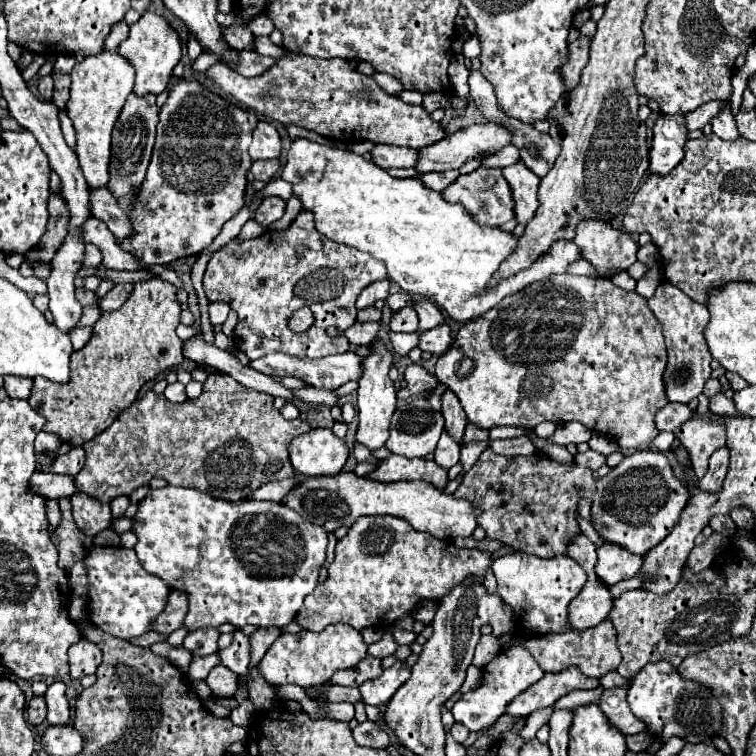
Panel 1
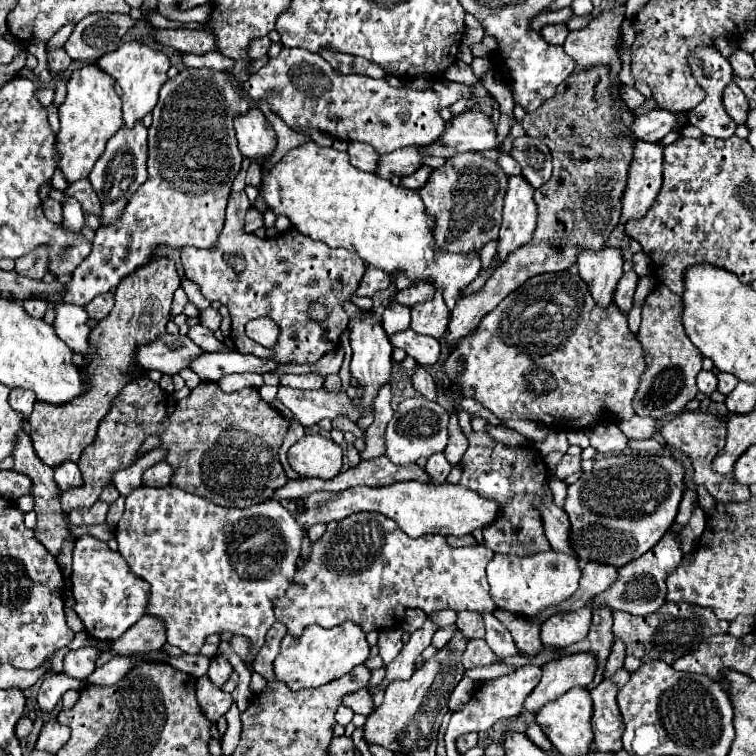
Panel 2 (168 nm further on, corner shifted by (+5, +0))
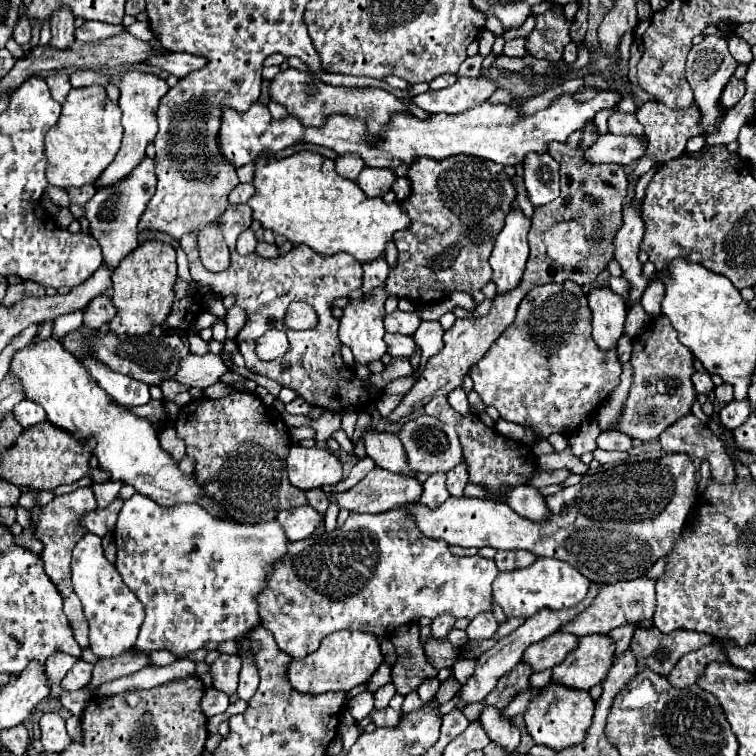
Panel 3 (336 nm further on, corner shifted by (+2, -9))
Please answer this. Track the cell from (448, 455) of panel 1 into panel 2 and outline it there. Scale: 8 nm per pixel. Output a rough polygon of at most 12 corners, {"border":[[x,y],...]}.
{"border":[[443,453],[427,459],[425,473],[431,483],[445,483],[451,465]]}

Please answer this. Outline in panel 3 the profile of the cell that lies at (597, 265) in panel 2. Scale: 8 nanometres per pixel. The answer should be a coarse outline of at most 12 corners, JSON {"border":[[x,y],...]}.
{"border":[[610,288],[588,294],[592,338],[616,348],[624,332],[626,304]]}

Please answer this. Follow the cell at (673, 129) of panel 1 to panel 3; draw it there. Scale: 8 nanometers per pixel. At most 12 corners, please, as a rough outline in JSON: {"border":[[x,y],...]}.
{"border":[[624,206],[624,222],[614,238],[614,258],[630,282],[636,302],[648,280],[642,276],[638,246],[644,236],[644,216]]}

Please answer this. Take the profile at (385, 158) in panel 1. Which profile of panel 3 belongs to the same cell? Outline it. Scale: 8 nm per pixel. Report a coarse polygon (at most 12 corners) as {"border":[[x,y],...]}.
{"border":[[358,154],[336,158],[336,172],[356,180],[364,170]]}

